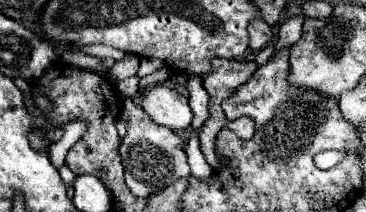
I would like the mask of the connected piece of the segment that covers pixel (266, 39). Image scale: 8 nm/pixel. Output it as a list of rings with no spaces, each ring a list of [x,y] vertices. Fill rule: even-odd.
[[[262,18],[252,20],[248,26],[248,32],[250,32],[250,48],[252,50],[262,50],[270,42],[274,42],[274,32]]]

